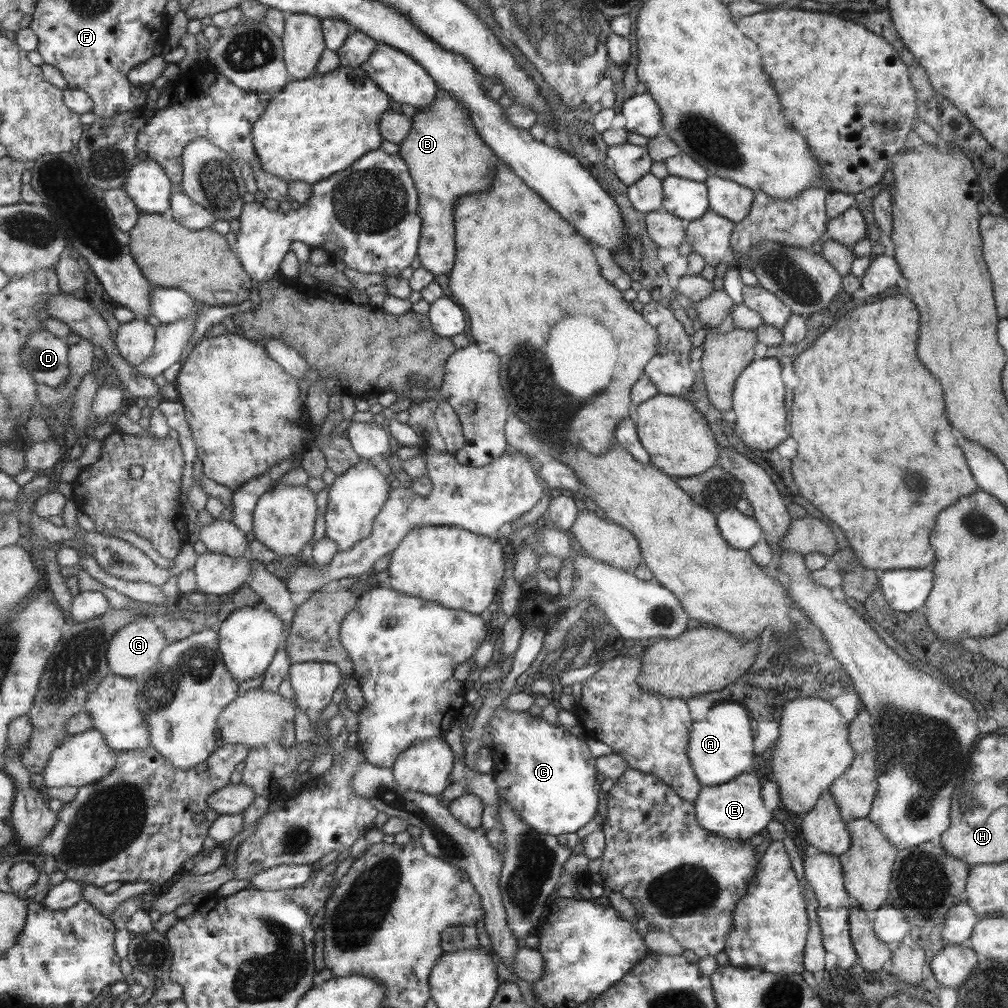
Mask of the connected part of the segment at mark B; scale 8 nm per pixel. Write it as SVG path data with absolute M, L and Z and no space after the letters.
M438 90L438 93L434 96L434 101L424 109L415 110L411 117L411 130L407 133L407 136L398 144L397 154L403 159L403 162L407 162L407 166L411 166L411 178L415 178L415 190L419 190L419 218L422 218L422 236L419 237L419 260L421 267L432 275L448 274L454 266L454 256L457 252L457 248L454 246L454 202L460 197L471 192L477 192L477 190L485 190L493 180L495 174L495 166L498 164L498 160L494 153L486 145L483 138L480 137L478 130L475 128L470 118L470 112L455 98L449 96L449 92L445 90Z

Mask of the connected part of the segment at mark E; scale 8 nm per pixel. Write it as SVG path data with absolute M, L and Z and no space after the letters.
M749 773L738 774L734 781L719 786L702 786L698 798L693 801L699 825L703 826L703 830L727 840L749 840L771 820L771 812L763 808L759 792L757 778Z

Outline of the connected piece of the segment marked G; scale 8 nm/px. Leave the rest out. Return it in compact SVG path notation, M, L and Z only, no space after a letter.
M139 620L130 622L127 626L120 628L111 639L107 654L110 669L114 675L134 678L157 664L159 653L166 644L164 634L159 632L153 623Z

